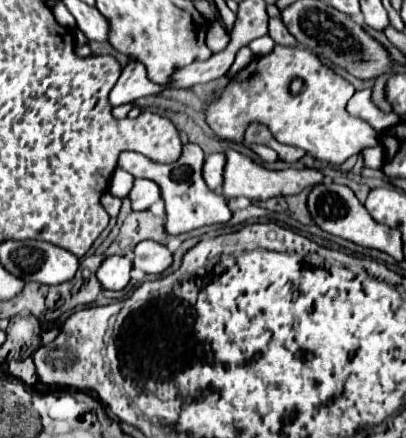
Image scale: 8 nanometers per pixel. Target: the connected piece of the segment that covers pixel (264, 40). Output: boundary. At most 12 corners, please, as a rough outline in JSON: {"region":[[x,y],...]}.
{"region":[[269,35],[249,43],[255,55],[265,55],[273,49]]}

